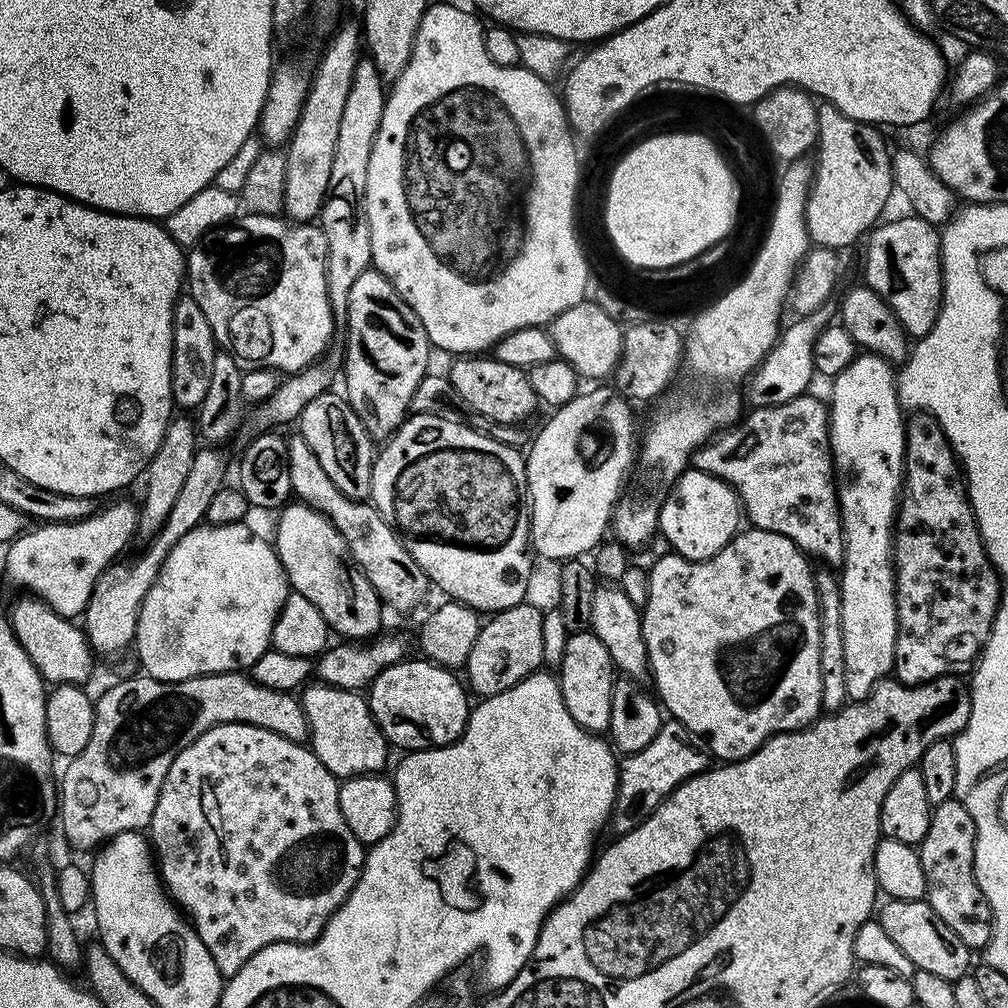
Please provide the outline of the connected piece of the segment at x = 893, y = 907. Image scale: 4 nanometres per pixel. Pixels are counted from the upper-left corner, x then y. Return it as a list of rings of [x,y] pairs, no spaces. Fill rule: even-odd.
[[[885,899],[879,905],[878,919],[882,930],[890,934],[890,939],[906,953],[906,958],[910,958],[910,962],[914,962],[916,968],[930,970],[930,974],[939,974],[941,978],[953,982],[969,975],[974,964],[973,949],[968,948],[966,942],[962,942],[962,938],[958,938],[958,934],[954,934],[954,930],[946,926],[946,922],[942,922],[938,914],[934,914],[927,899]]]

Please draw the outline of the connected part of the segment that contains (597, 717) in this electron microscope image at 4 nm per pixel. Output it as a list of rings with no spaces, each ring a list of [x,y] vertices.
[[[590,630],[569,635],[563,662],[560,665],[560,690],[571,717],[593,734],[607,731],[612,705],[612,690],[616,681],[615,665],[609,651]]]

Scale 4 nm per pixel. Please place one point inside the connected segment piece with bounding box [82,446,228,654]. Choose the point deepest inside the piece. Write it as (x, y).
(110, 620)

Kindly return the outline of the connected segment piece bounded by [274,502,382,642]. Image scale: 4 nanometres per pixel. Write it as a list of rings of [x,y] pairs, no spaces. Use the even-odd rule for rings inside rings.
[[[289,502],[279,509],[276,520],[276,540],[274,547],[278,558],[288,575],[292,592],[310,598],[318,606],[318,614],[327,622],[329,629],[337,637],[352,642],[363,642],[379,633],[380,608],[379,594],[370,586],[366,574],[354,562],[346,546],[346,538],[329,520],[309,504]]]

